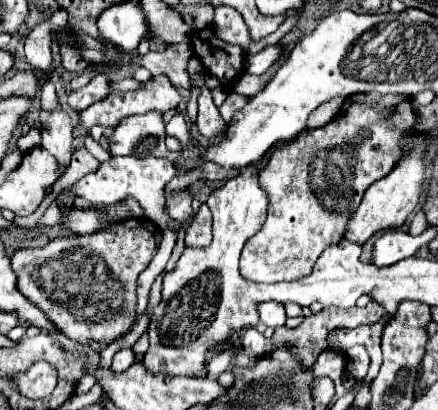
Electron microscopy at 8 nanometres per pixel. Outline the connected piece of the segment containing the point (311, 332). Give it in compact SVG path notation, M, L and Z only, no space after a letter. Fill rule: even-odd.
M371 301L371 303L365 305L365 307L351 307L351 309L325 307L321 313L313 313L313 315L305 317L303 323L301 323L299 327L295 327L295 329L287 329L287 327L275 329L275 333L273 333L273 343L275 343L277 347L289 345L289 353L297 359L299 365L301 365L302 368L309 368L315 365L319 353L323 353L323 351L327 351L327 349L329 349L329 351L337 351L337 353L345 353L341 347L337 347L337 345L333 345L333 343L329 341L329 335L331 335L333 331L337 331L337 329L355 329L355 327L359 327L359 325L377 323L385 313L387 313L387 311L385 311L383 307L379 307L375 301Z

